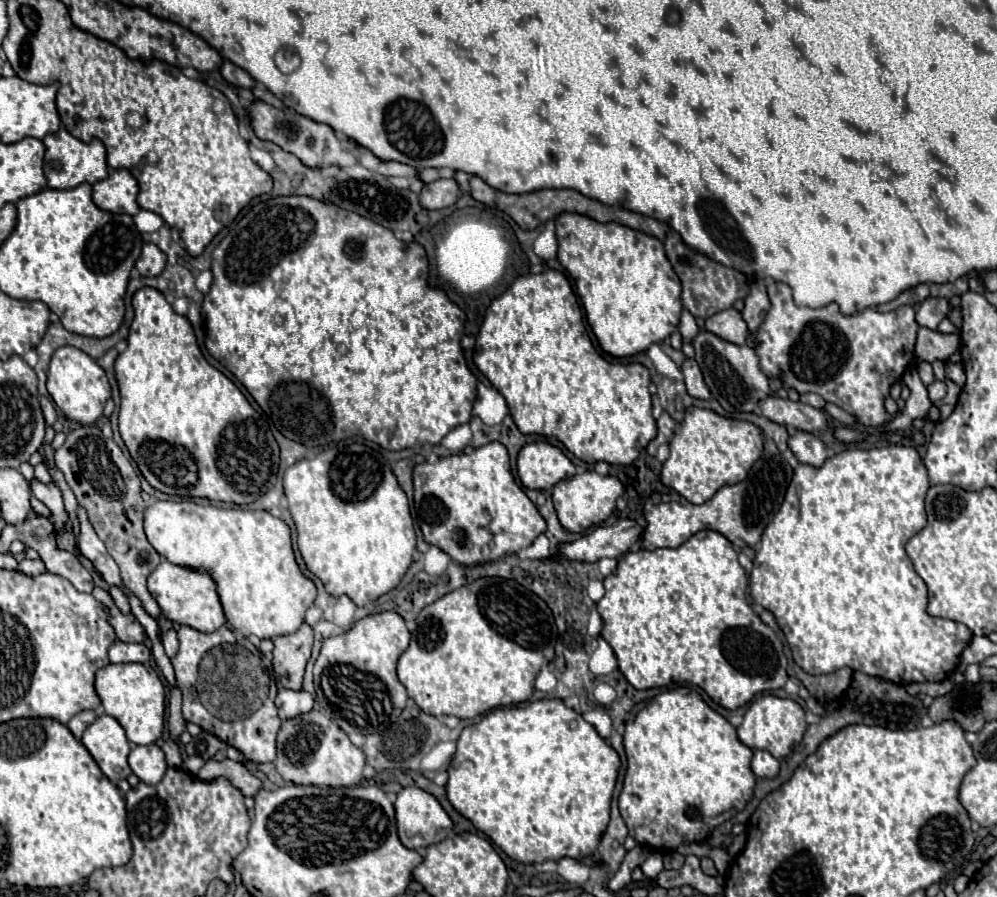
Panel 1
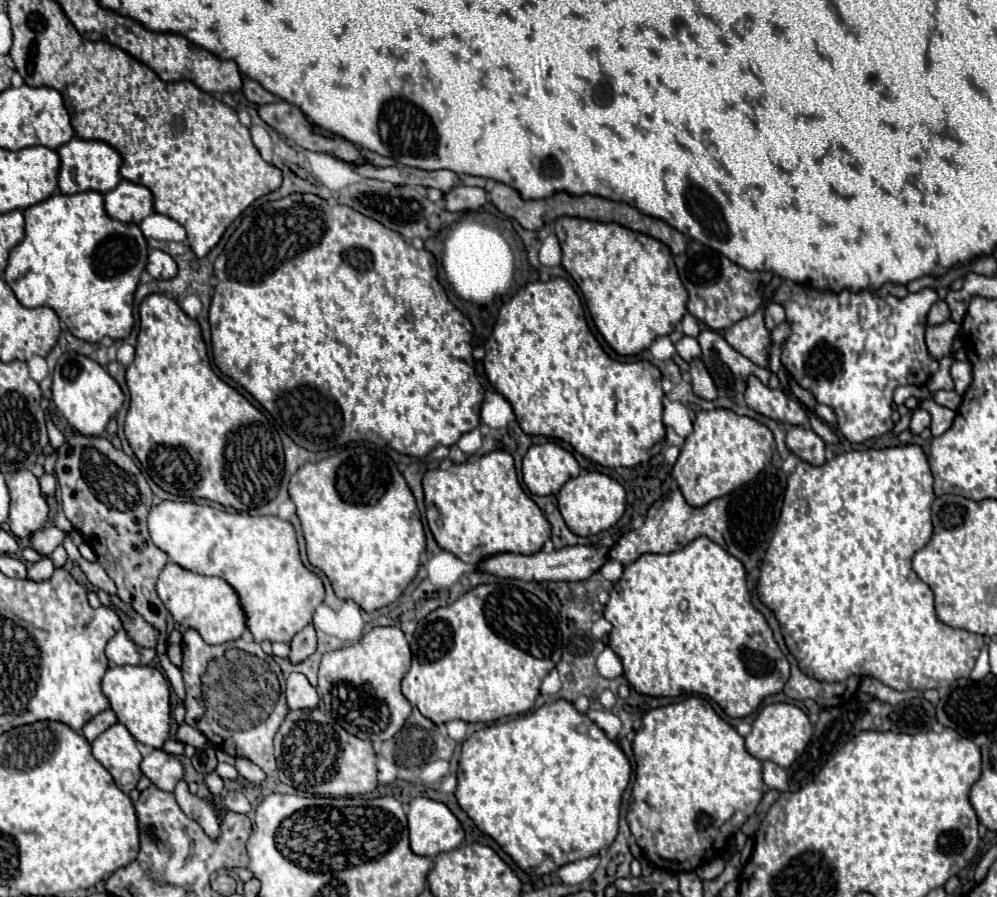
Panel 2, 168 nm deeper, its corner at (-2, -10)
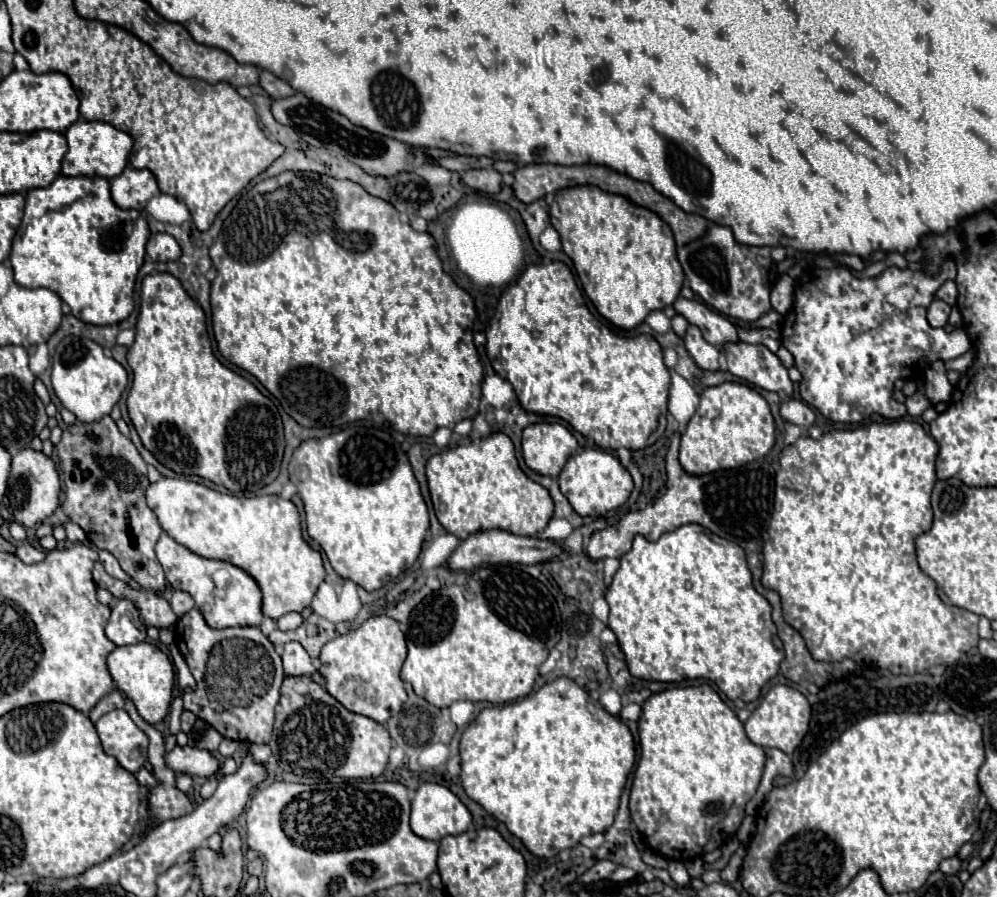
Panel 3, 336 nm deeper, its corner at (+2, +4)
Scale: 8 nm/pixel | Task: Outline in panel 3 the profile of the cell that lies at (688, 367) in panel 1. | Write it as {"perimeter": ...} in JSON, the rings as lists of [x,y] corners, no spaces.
{"perimeter":[[[688,326],[686,334],[684,334],[684,342],[686,342],[686,350],[690,352],[690,356],[694,358],[694,362],[704,368],[704,370],[718,370],[718,358],[720,358],[720,350],[712,344],[708,344],[700,332],[698,326]]]}

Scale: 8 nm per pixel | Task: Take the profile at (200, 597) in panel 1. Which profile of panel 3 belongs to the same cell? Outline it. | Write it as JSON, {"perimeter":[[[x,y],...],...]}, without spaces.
{"perimeter":[[[166,532],[160,534],[160,540],[156,544],[156,558],[162,564],[166,572],[166,580],[172,584],[172,588],[188,592],[194,598],[196,608],[200,608],[208,626],[228,628],[228,626],[260,626],[262,624],[264,614],[262,614],[260,586],[256,586],[256,580],[242,568],[230,562],[202,558],[190,552],[188,548],[184,548],[182,544],[178,544]]]}

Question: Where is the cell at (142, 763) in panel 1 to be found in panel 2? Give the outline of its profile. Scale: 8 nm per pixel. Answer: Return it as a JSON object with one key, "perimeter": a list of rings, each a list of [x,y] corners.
{"perimeter":[[[152,750],[142,758],[140,764],[142,776],[146,776],[156,788],[172,792],[176,782],[184,776],[184,766],[176,756],[166,754],[164,750]]]}

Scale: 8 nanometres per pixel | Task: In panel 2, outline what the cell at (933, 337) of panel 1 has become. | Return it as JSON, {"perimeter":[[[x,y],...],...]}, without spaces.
{"perimeter":[[[944,322],[940,326],[928,326],[926,328],[926,346],[928,352],[934,360],[940,360],[944,356],[952,356],[954,360],[966,360],[966,351],[964,349],[952,350],[954,338],[958,334],[960,326],[956,322]]]}

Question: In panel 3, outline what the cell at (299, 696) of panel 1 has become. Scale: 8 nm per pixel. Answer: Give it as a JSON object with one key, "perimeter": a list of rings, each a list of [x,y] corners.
{"perimeter":[[[286,642],[284,644],[282,662],[284,662],[284,672],[288,676],[312,676],[312,672],[316,670],[310,662],[310,656],[300,646],[300,642]]]}

